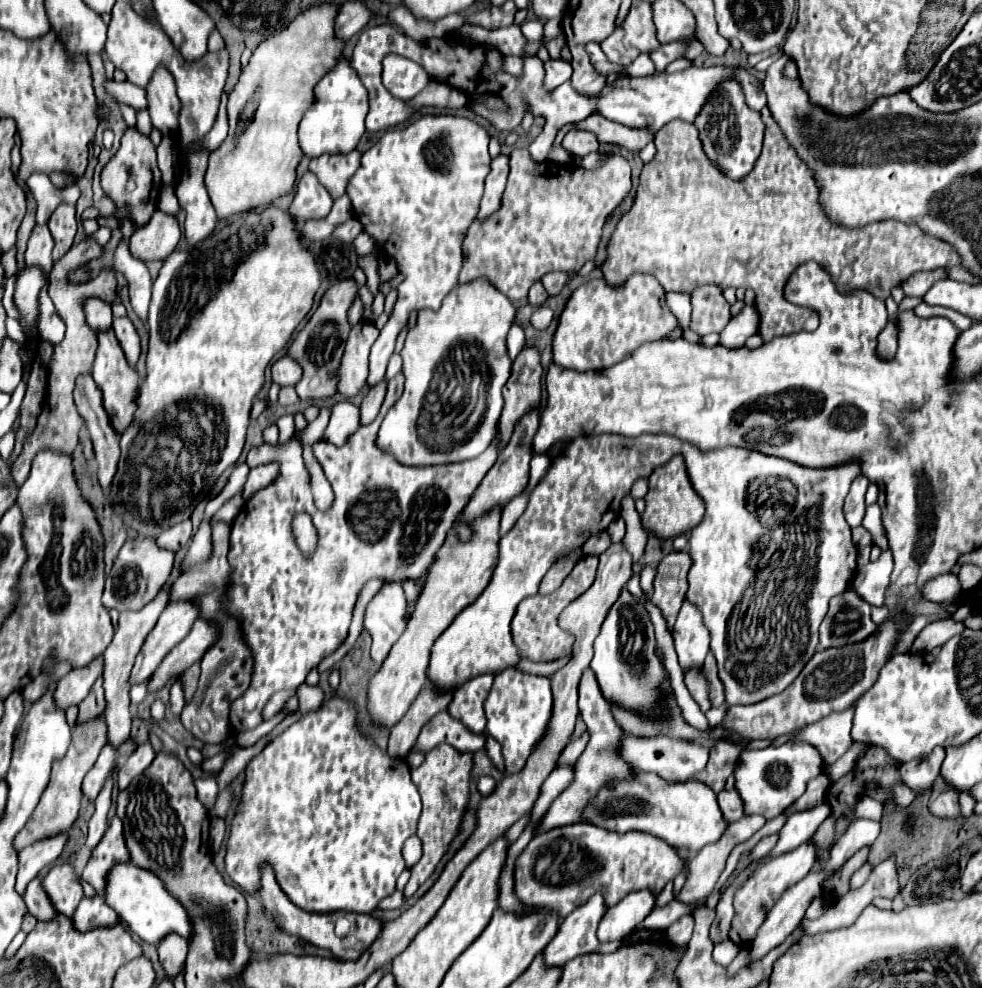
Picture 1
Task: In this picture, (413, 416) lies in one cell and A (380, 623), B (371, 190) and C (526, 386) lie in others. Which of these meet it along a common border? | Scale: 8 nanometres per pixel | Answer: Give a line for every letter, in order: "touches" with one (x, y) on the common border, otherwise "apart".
A: apart
B: touches (442, 301)
C: touches (503, 402)

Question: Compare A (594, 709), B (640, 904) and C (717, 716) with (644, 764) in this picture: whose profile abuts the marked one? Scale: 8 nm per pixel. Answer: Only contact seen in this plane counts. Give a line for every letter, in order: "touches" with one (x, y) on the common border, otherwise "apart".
A: touches (623, 756)
B: apart
C: apart

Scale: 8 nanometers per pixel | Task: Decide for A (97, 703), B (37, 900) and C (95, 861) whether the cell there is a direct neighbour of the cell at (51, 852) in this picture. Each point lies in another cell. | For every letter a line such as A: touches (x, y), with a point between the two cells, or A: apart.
A: apart
B: touches (28, 883)
C: apart

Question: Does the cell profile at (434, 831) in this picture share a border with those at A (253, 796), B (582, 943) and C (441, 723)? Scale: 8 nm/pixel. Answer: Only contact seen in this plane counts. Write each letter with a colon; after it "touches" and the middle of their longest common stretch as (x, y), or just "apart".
A: touches (419, 797)
B: apart
C: touches (452, 746)

